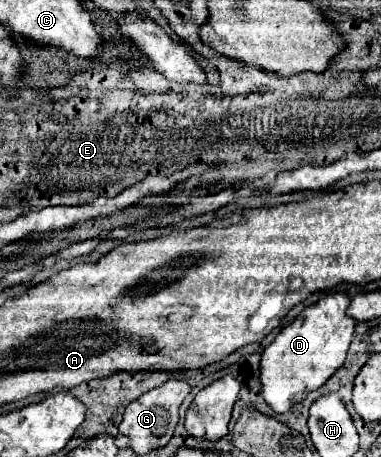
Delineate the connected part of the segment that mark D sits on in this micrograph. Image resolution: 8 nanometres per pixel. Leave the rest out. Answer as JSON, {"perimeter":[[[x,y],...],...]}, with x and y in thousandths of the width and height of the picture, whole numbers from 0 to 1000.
{"perimeter":[[[906,641],[853,646],[837,663],[801,672],[795,685],[738,729],[685,777],[690,873],[722,904],[753,904],[816,856],[837,851],[900,794],[927,737],[932,702],[906,685],[921,654]]]}

